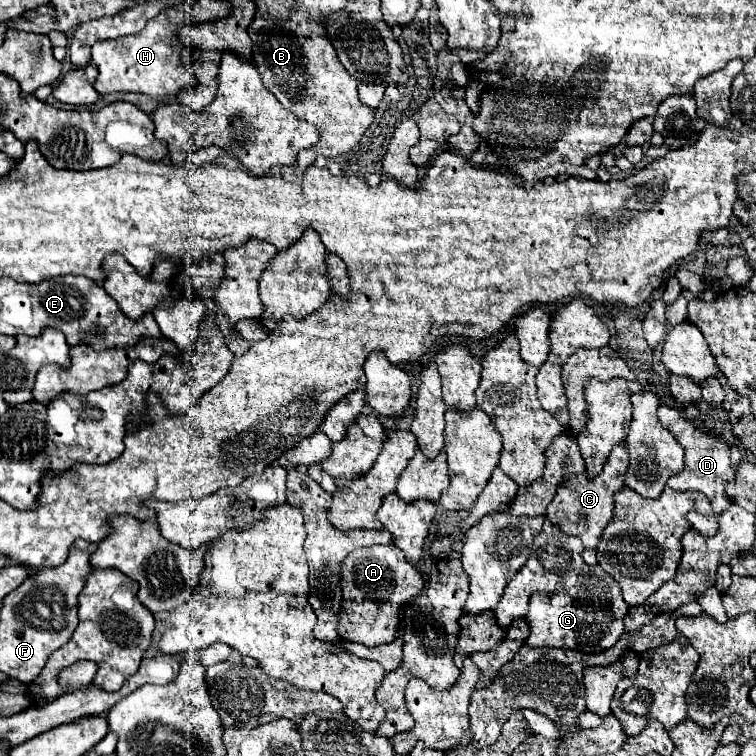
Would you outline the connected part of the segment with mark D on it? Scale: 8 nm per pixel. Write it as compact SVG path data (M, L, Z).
M661 405L661 407L659 407L659 417L665 419L663 425L673 433L673 437L675 437L675 439L683 445L683 449L685 449L685 467L683 467L683 471L681 471L679 475L675 475L675 477L669 479L669 487L673 487L673 489L677 489L677 491L701 491L701 493L705 493L705 495L709 497L715 515L709 519L709 517L691 513L691 515L687 515L687 519L691 521L693 529L697 529L699 533L703 533L703 535L713 535L713 533L717 531L717 517L719 517L719 513L725 511L727 505L731 503L731 501L727 499L727 495L725 495L725 489L723 489L723 483L725 483L725 481L731 481L731 479L735 477L735 471L733 471L733 467L731 467L731 461L729 461L729 447L727 447L723 435L707 433L705 429L697 427L697 425L691 423L689 419L681 417L679 413L673 415L673 413L669 413L667 409L669 409L669 407Z

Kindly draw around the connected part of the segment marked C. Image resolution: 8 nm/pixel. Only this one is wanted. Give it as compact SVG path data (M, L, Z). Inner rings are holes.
M615 445L611 455L607 457L603 471L597 477L589 477L587 471L575 475L575 477L565 477L565 481L559 485L557 495L553 497L551 505L547 507L547 517L559 525L561 531L567 535L575 535L583 541L585 547L597 547L601 533L605 525L613 517L613 495L615 491L623 489L623 477L627 475L627 461L629 453L625 445Z

